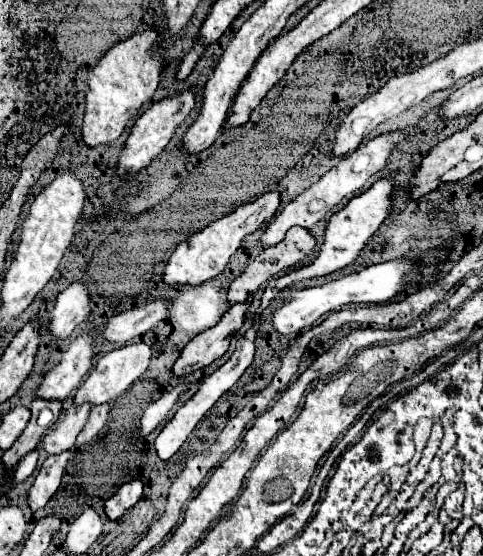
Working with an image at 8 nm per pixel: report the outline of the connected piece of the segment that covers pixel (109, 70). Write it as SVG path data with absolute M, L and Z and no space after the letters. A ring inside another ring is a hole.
M143 31L113 45L105 57L89 73L89 89L85 95L85 117L81 139L87 147L97 147L115 141L125 125L139 113L141 105L149 101L159 85L163 57L157 49L157 33Z

